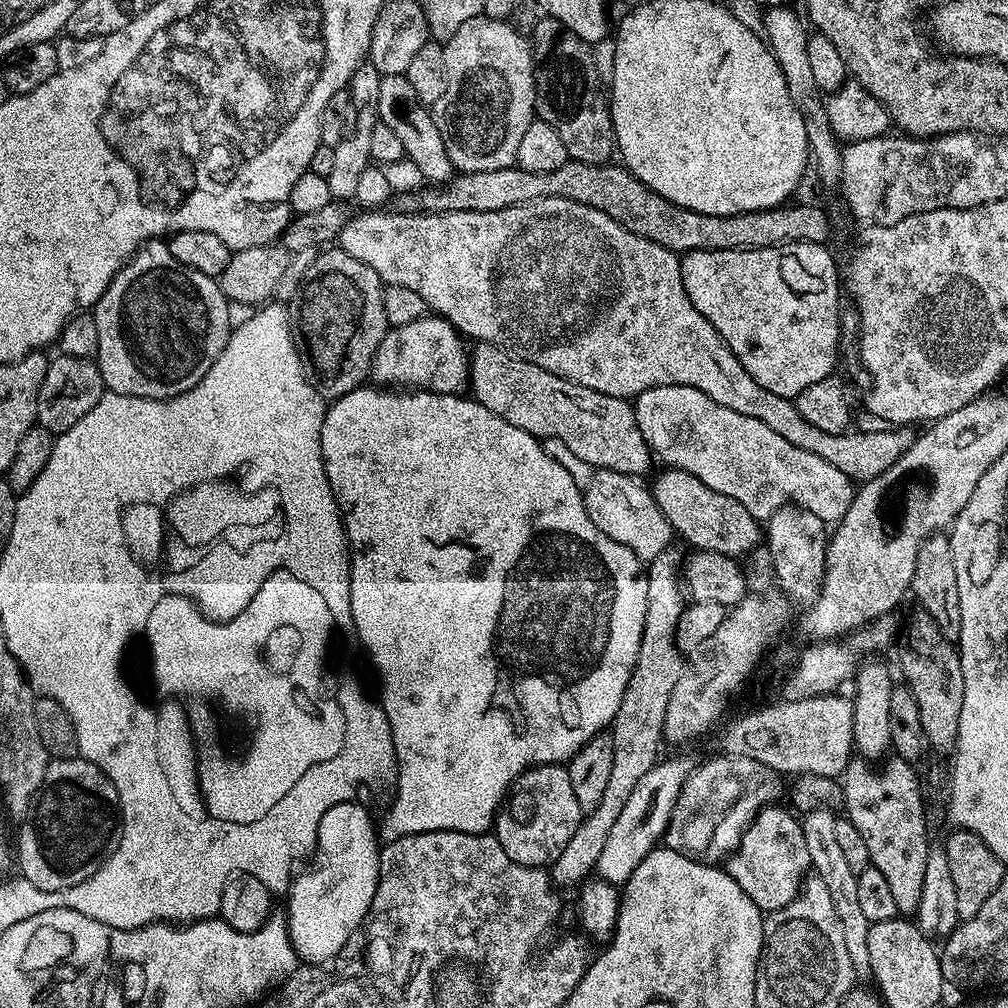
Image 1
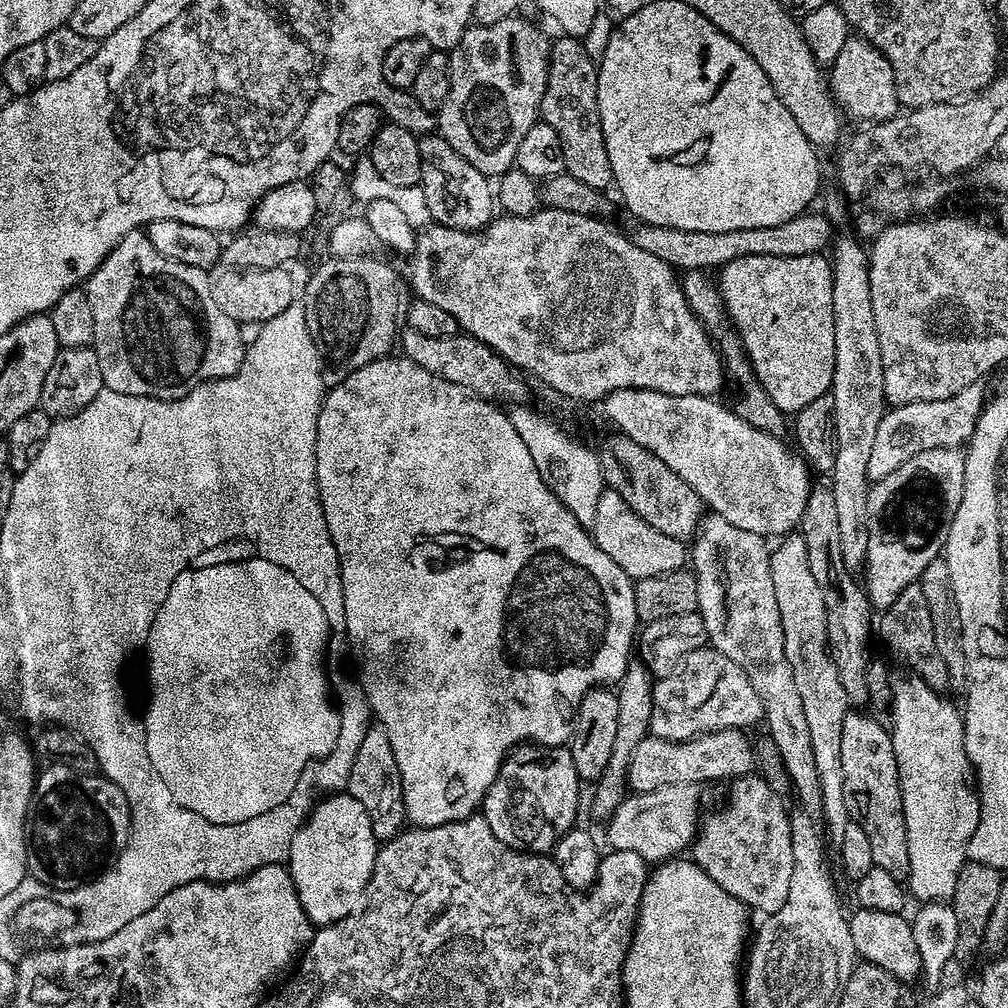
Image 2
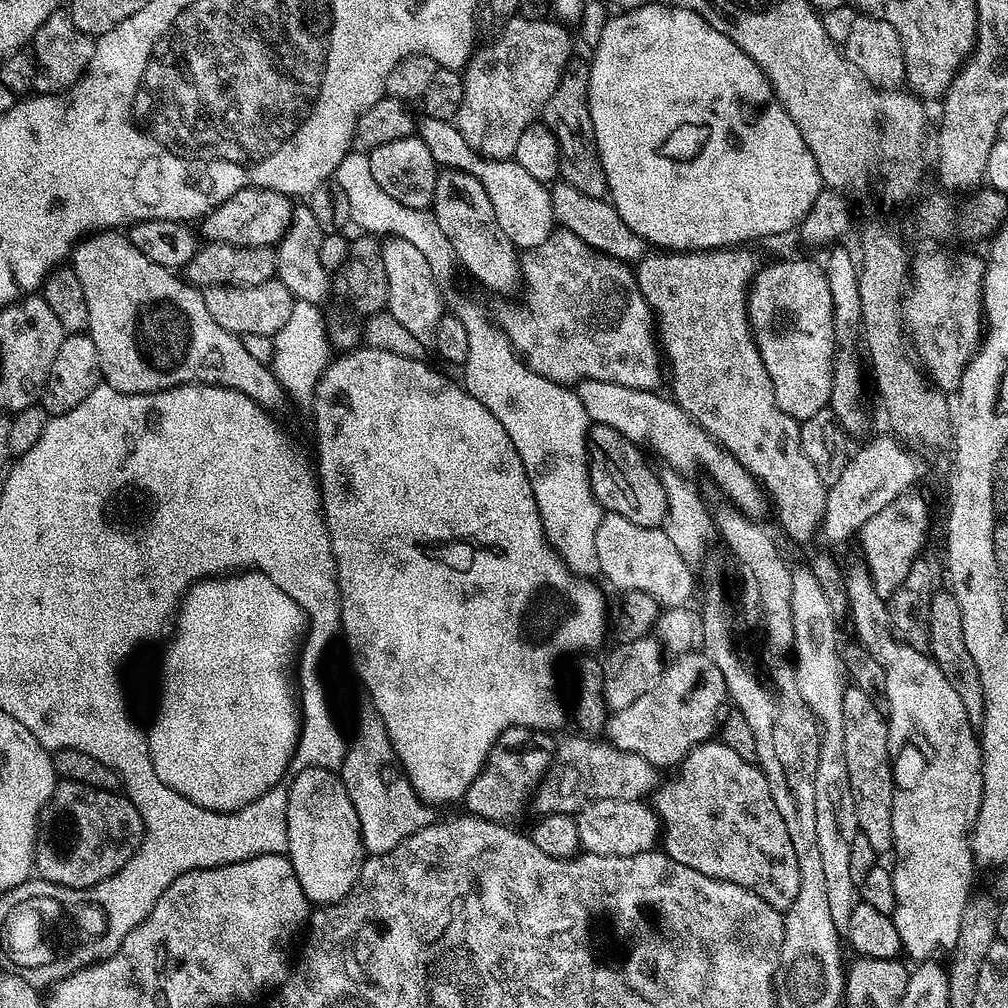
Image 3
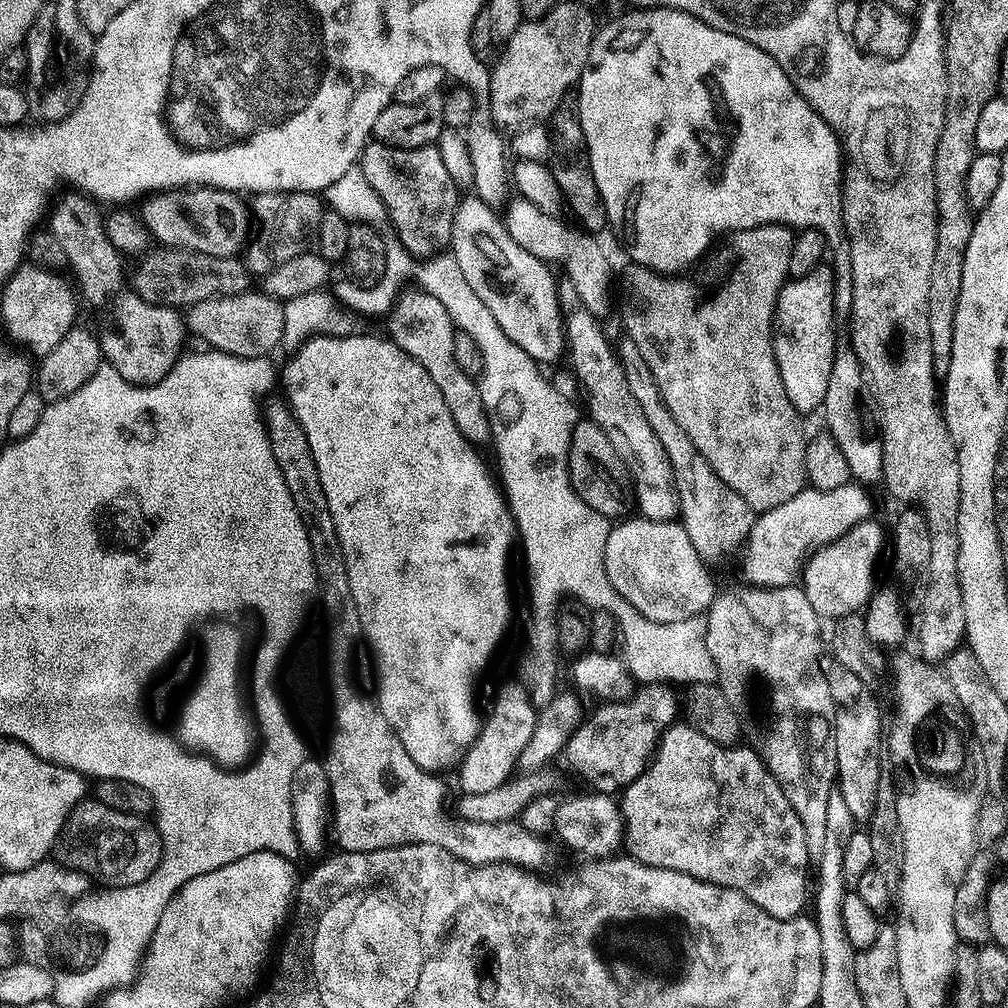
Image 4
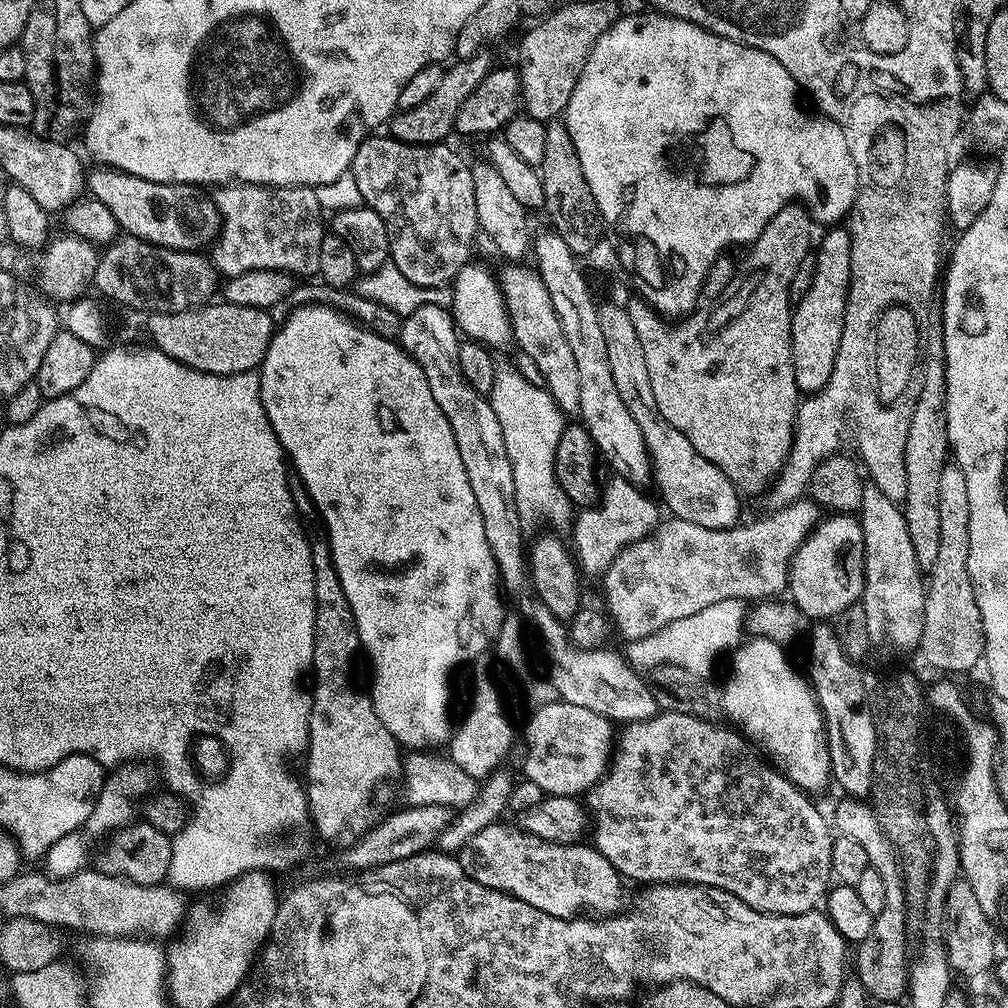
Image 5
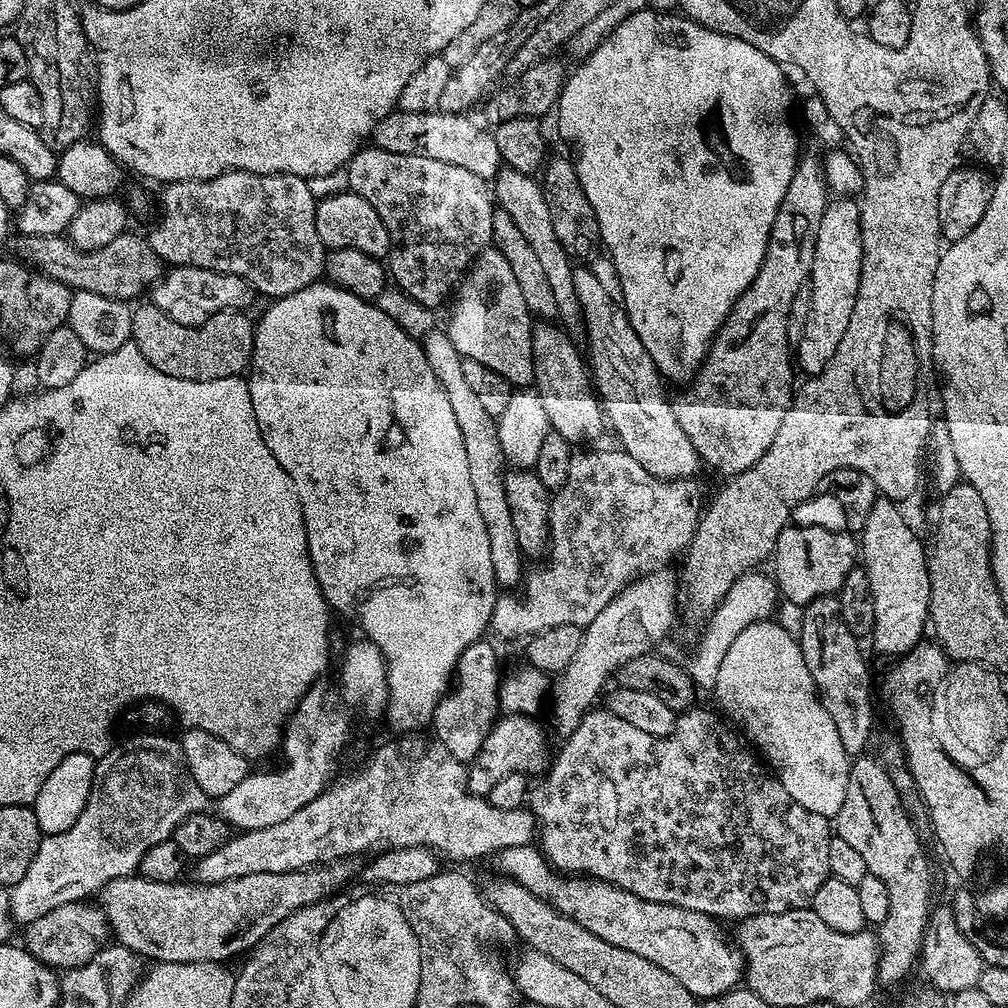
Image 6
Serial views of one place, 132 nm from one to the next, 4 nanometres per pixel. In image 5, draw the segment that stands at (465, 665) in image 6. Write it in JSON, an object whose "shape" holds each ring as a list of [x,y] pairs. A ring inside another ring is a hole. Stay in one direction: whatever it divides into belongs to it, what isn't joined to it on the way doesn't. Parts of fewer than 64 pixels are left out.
{"shape":[[[481,662],[471,665],[472,668],[472,701],[468,704],[468,713],[464,721],[455,725],[454,731],[446,745],[447,755],[470,778],[483,782],[501,767],[500,762],[507,756],[512,746],[512,720],[504,713],[504,704],[500,701],[500,692],[488,673],[488,668]]]}

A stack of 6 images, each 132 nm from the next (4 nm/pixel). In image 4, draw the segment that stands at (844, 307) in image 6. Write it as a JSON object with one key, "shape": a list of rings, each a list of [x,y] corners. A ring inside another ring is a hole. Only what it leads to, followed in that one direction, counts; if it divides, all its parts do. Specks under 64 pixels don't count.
{"shape":[[[821,262],[810,274],[785,282],[776,299],[772,333],[774,358],[778,362],[778,374],[782,374],[782,386],[786,386],[786,398],[794,402],[801,414],[815,408],[817,411],[826,398],[826,386],[830,386],[830,366],[834,366],[838,335],[834,323],[835,285],[831,267]]]}

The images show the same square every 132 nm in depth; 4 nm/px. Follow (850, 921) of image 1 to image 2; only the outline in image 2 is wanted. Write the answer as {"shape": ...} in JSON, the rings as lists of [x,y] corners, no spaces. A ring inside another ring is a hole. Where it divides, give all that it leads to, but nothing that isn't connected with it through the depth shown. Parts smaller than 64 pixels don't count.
{"shape":[[[715,514],[705,515],[700,521],[700,531],[696,533],[690,544],[690,568],[696,577],[696,589],[698,590],[698,611],[700,617],[704,620],[706,626],[706,634],[708,635],[708,644],[713,648],[717,648],[722,654],[726,654],[726,658],[730,658],[730,662],[734,662],[738,666],[742,666],[742,670],[748,675],[748,681],[754,686],[754,690],[758,690],[758,694],[764,703],[764,719],[763,723],[768,724],[766,728],[767,735],[771,736],[774,746],[778,746],[778,754],[782,758],[782,762],[788,771],[788,777],[792,779],[794,792],[797,792],[800,798],[799,807],[807,812],[809,816],[816,818],[822,813],[822,786],[818,782],[818,766],[814,764],[814,745],[810,743],[810,726],[806,723],[806,710],[802,706],[802,697],[798,694],[798,686],[794,686],[794,678],[792,671],[788,665],[788,659],[784,653],[784,635],[782,634],[782,614],[778,614],[778,598],[774,598],[774,578],[770,578],[770,544],[767,539],[758,534],[750,533],[742,530],[741,527],[732,526],[730,522],[726,522]]]}

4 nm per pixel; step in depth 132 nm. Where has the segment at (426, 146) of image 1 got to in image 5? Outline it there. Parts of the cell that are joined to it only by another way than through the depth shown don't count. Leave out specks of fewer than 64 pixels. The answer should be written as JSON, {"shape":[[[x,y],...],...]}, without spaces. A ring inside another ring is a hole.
{"shape":[[[512,262],[508,268],[499,269],[500,289],[506,302],[508,317],[512,323],[512,338],[515,347],[524,351],[523,355],[538,366],[538,374],[544,379],[543,387],[554,398],[560,411],[565,414],[576,414],[580,410],[578,398],[578,369],[574,362],[573,351],[563,333],[559,316],[551,302],[550,293],[543,286],[542,278],[531,267],[523,268],[520,262]]]}

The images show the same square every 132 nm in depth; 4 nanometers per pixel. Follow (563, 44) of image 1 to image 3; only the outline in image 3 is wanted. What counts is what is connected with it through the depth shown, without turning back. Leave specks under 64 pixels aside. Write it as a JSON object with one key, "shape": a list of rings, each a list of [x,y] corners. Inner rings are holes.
{"shape":[[[573,58],[562,70],[562,78],[550,94],[550,102],[546,102],[542,113],[542,122],[558,138],[560,147],[560,176],[563,183],[582,190],[582,194],[590,194],[601,198],[608,196],[606,170],[602,170],[602,158],[598,154],[598,146],[594,138],[594,122],[590,118],[590,64],[587,59]]]}

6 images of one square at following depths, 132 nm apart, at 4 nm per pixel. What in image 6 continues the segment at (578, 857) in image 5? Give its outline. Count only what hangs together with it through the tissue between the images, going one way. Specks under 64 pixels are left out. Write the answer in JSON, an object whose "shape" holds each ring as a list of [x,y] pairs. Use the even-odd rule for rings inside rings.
{"shape":[[[532,844],[501,848],[499,856],[500,868],[504,871],[501,873],[507,879],[518,882],[539,900],[547,901],[561,915],[568,916],[578,926],[590,930],[590,934],[602,938],[602,942],[630,950],[630,954],[638,954],[638,958],[646,958],[646,962],[662,966],[666,974],[674,974],[676,981],[701,1001],[725,996],[739,985],[736,984],[739,980],[741,983],[741,957],[731,943],[728,945],[724,941],[713,917],[682,906],[638,898],[636,894],[604,880],[561,874],[548,863],[539,847]]]}

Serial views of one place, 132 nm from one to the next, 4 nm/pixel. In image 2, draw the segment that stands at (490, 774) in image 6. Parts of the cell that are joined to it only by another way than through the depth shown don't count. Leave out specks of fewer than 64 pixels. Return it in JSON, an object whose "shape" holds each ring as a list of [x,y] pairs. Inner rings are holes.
{"shape":[[[705,646],[694,650],[694,654],[688,654],[682,658],[682,662],[668,676],[659,677],[652,687],[652,717],[650,718],[651,735],[659,740],[693,740],[695,736],[705,736],[718,730],[751,729],[751,724],[760,724],[764,719],[764,703],[754,690],[752,683],[748,681],[748,675],[726,654],[722,654],[717,648]]]}

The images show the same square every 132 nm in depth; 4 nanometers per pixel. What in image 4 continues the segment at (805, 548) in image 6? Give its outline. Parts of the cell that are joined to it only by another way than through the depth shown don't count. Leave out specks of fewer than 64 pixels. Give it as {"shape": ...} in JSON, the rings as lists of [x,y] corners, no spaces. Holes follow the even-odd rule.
{"shape":[[[869,518],[842,534],[842,538],[822,546],[809,558],[802,573],[802,587],[821,618],[845,616],[867,608],[868,600],[877,587],[876,563],[883,548],[885,551],[885,525],[883,528],[876,518]]]}

